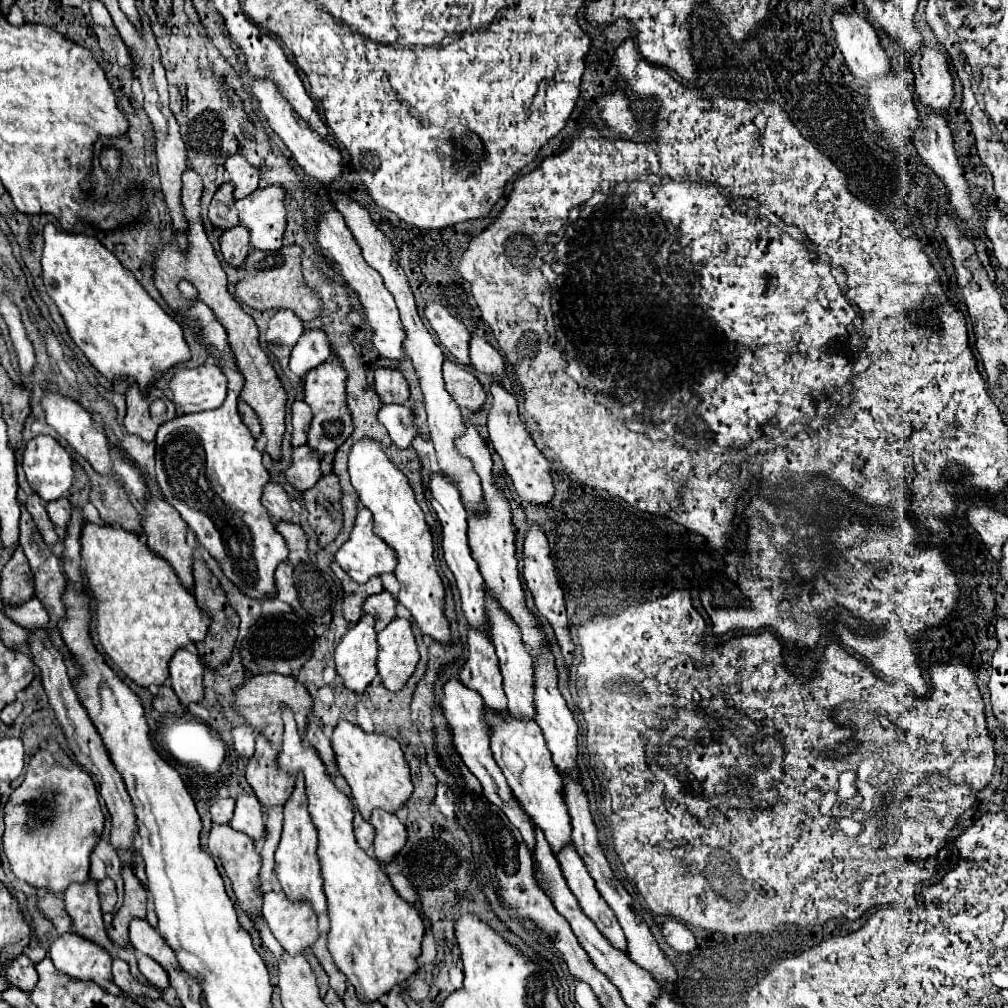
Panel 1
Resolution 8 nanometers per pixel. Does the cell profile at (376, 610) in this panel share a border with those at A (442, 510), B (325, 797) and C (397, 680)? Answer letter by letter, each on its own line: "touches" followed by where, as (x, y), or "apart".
A: apart
B: apart
C: touches (387, 625)

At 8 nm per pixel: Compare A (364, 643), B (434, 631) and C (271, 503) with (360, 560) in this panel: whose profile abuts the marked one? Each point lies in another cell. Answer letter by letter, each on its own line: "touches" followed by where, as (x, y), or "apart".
A: apart
B: touches (380, 536)
C: apart

